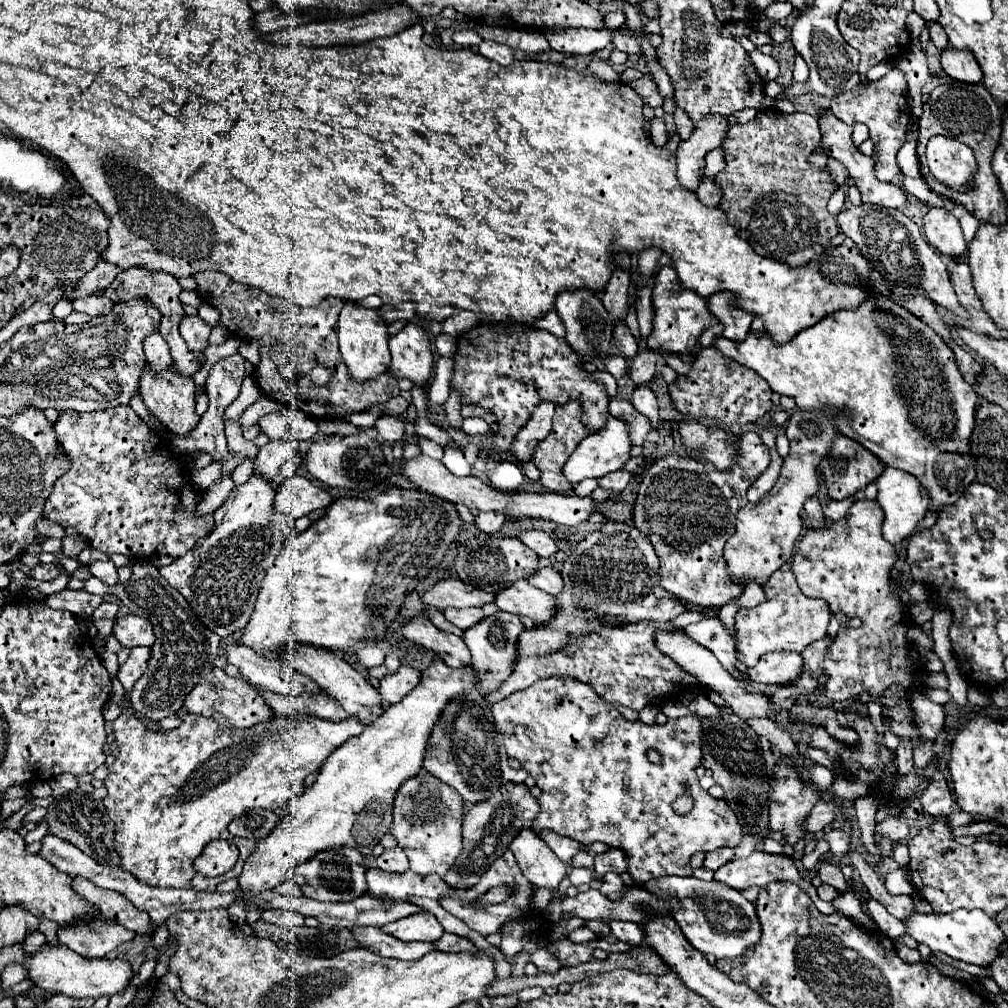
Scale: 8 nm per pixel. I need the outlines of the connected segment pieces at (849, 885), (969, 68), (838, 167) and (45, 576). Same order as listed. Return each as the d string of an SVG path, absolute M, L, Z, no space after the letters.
M821 863L819 865L819 871L817 871L819 879L825 883L825 885L831 885L833 889L837 889L839 893L845 893L849 889L857 889L859 883L857 881L847 881L841 873L841 869L833 863Z
M947 47L941 53L941 67L955 81L973 85L973 83L981 83L983 79L979 63L971 55L971 51L957 51L953 47Z
M830 157L827 158L828 162L825 167L826 171L832 175L839 186L845 185L846 178L848 177L847 169L839 161L831 159Z
M49 563L49 565L41 565L37 569L31 569L31 573L37 581L53 581L59 575L59 569L55 567L55 563Z

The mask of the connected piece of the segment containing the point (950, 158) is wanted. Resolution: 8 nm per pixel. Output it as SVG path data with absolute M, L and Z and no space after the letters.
M934 136L927 145L927 163L931 173L949 189L967 193L971 173L977 169L973 150L957 139Z

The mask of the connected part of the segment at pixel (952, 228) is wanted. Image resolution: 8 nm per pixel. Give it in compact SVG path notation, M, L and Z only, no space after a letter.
M929 209L927 215L923 217L923 231L927 241L943 255L949 257L961 257L965 255L967 243L963 239L961 225L957 217L953 217L945 209Z

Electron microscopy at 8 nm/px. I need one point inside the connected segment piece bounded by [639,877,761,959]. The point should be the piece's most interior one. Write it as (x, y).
(716, 919)

